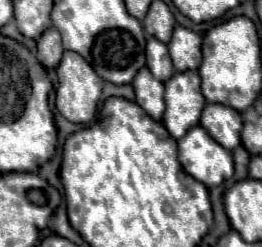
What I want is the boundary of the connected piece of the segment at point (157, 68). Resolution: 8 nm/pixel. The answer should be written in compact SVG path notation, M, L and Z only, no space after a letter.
M149 36L147 38L147 48L145 48L145 60L147 60L147 68L151 70L151 74L165 82L173 76L173 64L171 64L171 58L169 58L169 52L167 52L167 44L159 42L157 38Z

